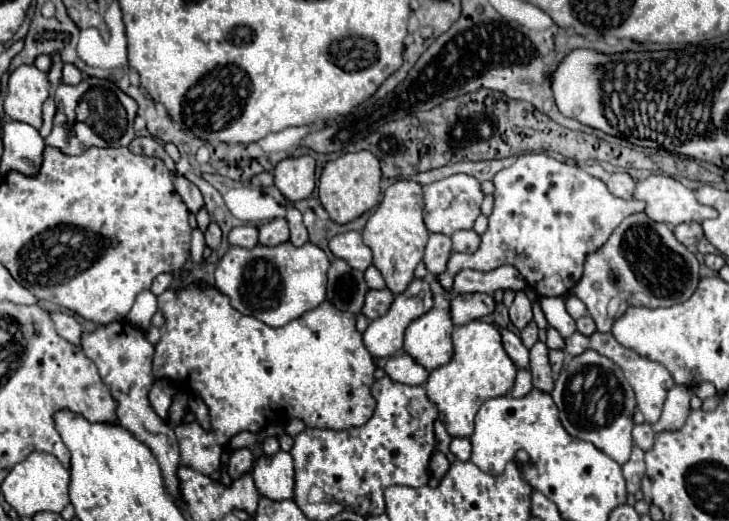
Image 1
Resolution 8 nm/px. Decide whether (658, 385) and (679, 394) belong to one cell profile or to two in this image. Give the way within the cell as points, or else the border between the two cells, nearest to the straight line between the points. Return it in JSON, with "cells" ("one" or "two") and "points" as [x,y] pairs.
{"cells":"two","points":[[652,426],[662,416],[666,395],[668,394],[668,391],[670,391],[670,389],[674,387],[675,384]]}

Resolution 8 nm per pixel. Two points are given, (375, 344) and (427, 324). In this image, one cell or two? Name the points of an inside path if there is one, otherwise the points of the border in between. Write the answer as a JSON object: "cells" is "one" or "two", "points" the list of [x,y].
{"cells":"two","points":[[402,351],[408,325],[434,308]]}

